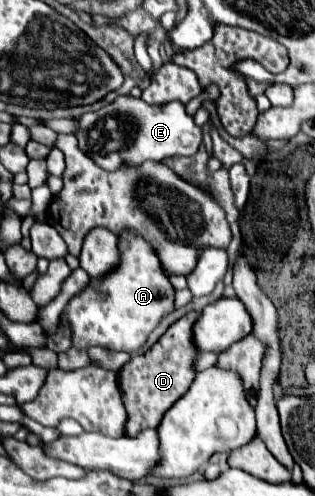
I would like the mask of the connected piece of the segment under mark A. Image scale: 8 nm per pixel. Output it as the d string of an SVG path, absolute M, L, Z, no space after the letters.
M124 230L118 236L118 250L118 264L108 274L90 278L88 286L82 288L62 312L62 318L70 326L70 342L78 350L100 346L108 352L132 354L148 340L148 334L160 320L174 312L176 290L170 284L156 250L136 230Z

